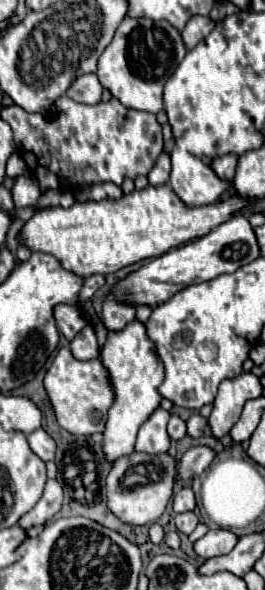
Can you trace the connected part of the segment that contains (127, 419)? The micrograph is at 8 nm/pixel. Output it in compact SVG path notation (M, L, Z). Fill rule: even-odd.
M136 320L124 330L108 334L102 348L102 364L108 370L110 386L114 390L114 402L108 408L106 428L102 432L102 452L108 462L114 462L134 452L138 428L160 406L162 396L158 394L158 386L160 380L164 380L164 366L156 356L156 346L146 336L146 326Z

